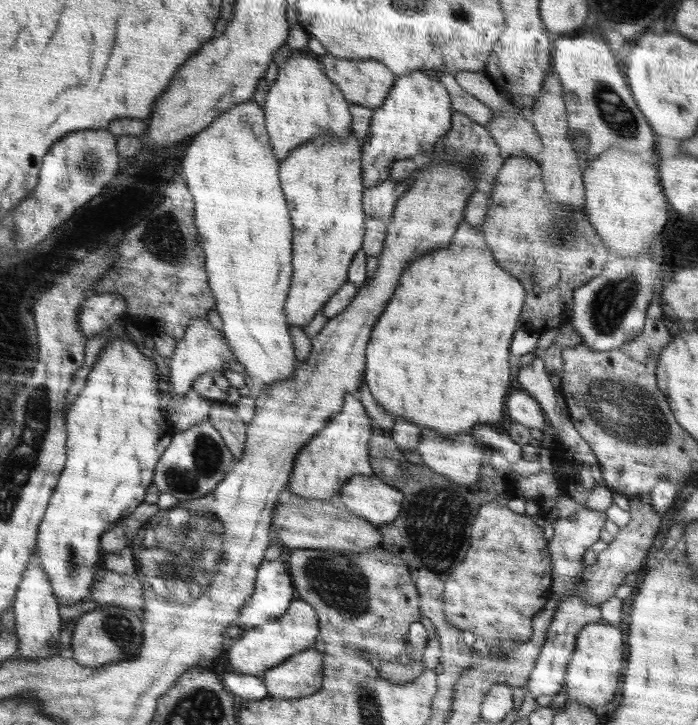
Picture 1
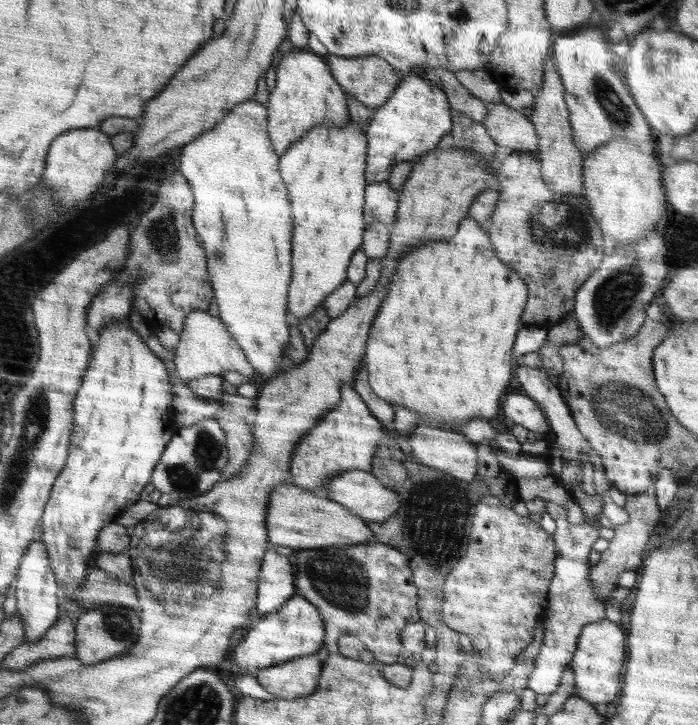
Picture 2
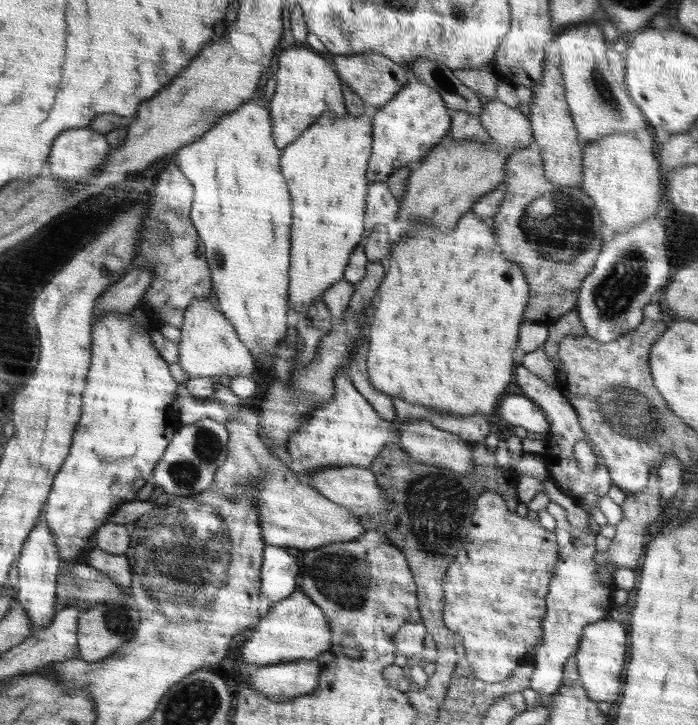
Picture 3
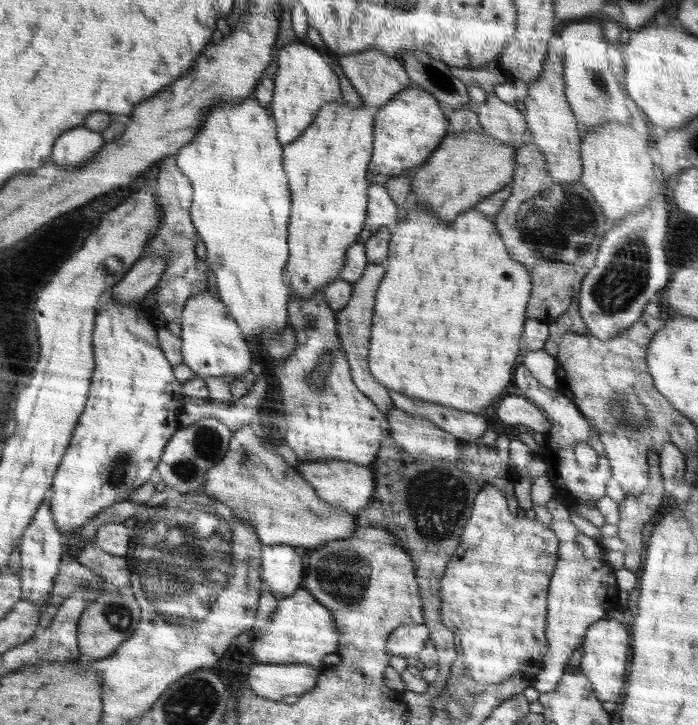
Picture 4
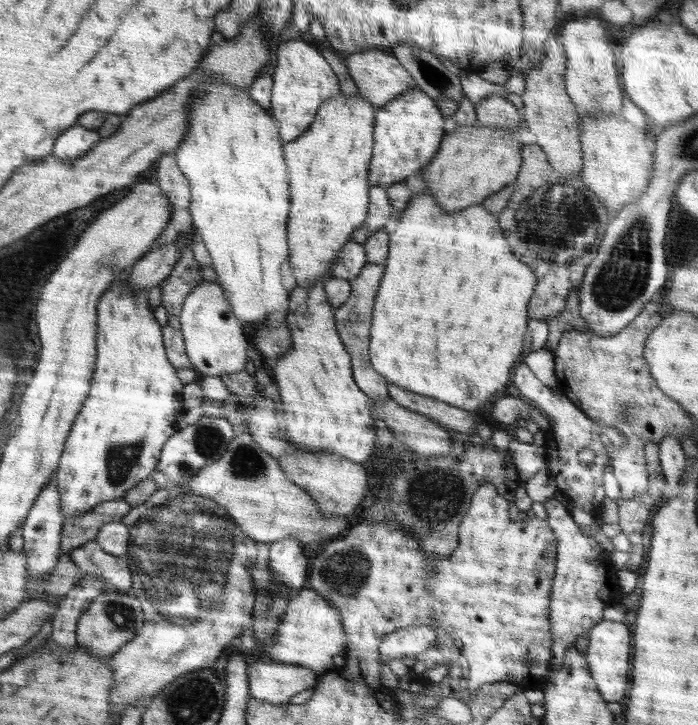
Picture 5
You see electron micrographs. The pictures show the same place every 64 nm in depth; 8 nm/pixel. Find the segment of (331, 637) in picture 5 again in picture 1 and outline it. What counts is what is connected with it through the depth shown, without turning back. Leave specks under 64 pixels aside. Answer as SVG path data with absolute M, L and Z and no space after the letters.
M298 597L290 602L288 610L280 618L244 632L246 634L241 634L240 638L236 638L230 645L227 655L234 672L252 676L261 676L296 653L315 647L317 636L320 634L319 620L314 608Z

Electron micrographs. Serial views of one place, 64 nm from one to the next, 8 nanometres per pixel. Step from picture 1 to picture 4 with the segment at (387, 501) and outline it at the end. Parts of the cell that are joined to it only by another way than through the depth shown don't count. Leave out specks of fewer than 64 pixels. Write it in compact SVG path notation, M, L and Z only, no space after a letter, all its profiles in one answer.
M321 460L314 463L298 463L294 468L297 474L314 488L316 495L327 504L332 504L333 508L356 515L373 504L375 477L371 466L361 467L343 460Z

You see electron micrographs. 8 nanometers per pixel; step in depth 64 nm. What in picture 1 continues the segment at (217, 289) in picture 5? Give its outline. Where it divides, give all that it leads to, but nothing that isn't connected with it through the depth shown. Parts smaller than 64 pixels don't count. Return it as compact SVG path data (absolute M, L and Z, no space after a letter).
M202 318L192 320L188 324L184 336L177 341L174 354L171 357L171 363L169 364L168 375L163 377L165 404L168 402L182 402L186 392L192 388L194 380L206 371L224 371L224 365L230 359L238 361L224 334L213 328L208 320L202 320Z

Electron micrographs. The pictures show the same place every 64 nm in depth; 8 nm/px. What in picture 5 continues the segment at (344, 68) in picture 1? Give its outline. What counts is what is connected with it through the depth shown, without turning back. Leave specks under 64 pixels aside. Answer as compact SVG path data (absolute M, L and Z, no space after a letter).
M368 49L344 57L346 68L358 87L359 94L374 108L384 107L406 91L418 88L412 74L389 52Z

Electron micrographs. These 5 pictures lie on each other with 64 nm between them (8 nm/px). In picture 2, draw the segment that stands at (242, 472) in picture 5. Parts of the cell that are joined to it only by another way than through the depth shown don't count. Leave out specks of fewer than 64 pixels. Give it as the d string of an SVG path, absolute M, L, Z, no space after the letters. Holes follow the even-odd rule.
M222 405L218 414L214 415L214 420L220 424L226 440L227 452L229 453L228 465L223 469L220 482L229 480L245 466L252 447L252 428L244 422L244 418L232 413L227 405ZM290 478L272 492L266 516L266 531L271 547L288 546L293 550L366 544L375 534L367 522L351 514L344 506L320 494L296 487Z

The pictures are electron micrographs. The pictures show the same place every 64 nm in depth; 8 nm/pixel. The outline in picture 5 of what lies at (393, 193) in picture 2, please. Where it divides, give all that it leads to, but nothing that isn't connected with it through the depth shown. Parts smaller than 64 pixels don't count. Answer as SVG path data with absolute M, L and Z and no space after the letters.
M377 186L369 188L370 206L366 220L361 224L360 228L354 230L350 236L350 240L364 245L366 240L376 232L382 229L386 224L393 221L395 208L390 205L387 189Z

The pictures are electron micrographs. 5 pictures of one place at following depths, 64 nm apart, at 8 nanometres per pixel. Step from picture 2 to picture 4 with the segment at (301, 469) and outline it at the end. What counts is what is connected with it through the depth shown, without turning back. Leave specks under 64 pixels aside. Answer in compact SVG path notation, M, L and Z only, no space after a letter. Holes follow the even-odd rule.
M318 290L312 298L302 300L291 296L288 306L288 317L291 322L289 326L294 330L294 336L298 345L294 352L288 358L282 360L282 364L277 366L276 378L282 395L282 405L284 413L276 415L275 426L279 425L281 418L284 418L284 440L282 443L288 445L296 455L298 463L314 463L321 460L343 460L361 467L371 466L377 458L382 440L390 439L392 429L390 423L383 412L352 382L350 364L340 345L337 335L337 320L335 312L328 306L323 290ZM324 351L332 353L332 364L326 372L326 380L322 386L310 384L310 375L312 371L320 365L320 359L324 358Z

